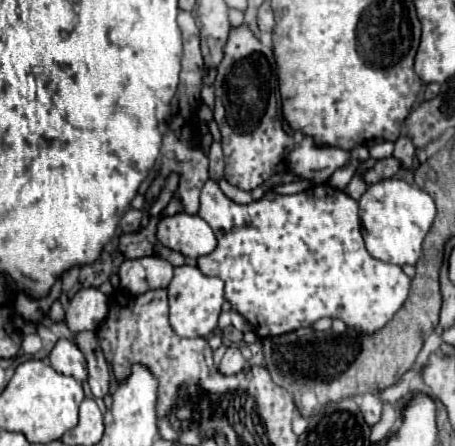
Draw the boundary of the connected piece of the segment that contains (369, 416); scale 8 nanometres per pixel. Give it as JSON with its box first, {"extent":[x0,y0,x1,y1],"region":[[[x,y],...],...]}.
{"extent":[359,392,381,426],"region":[[[367,392],[367,394],[363,394],[363,396],[359,396],[359,408],[361,408],[361,412],[363,412],[363,418],[365,418],[365,422],[369,424],[369,426],[373,426],[373,424],[377,424],[379,422],[379,418],[381,418],[381,400],[377,398],[377,394],[373,394],[373,392]]]}

